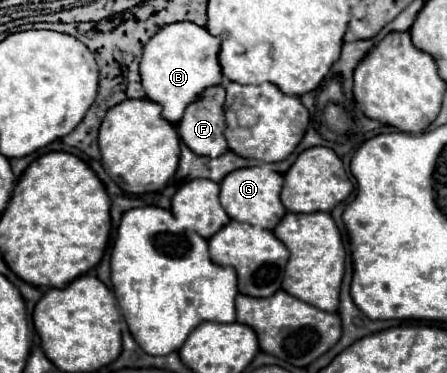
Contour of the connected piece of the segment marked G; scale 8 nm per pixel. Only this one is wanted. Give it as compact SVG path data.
M267 165L243 167L237 171L231 171L221 181L221 197L223 197L221 205L225 207L227 215L235 221L249 223L261 229L273 229L285 215L285 207L279 199L281 187L283 187L283 175L277 171L271 171Z

